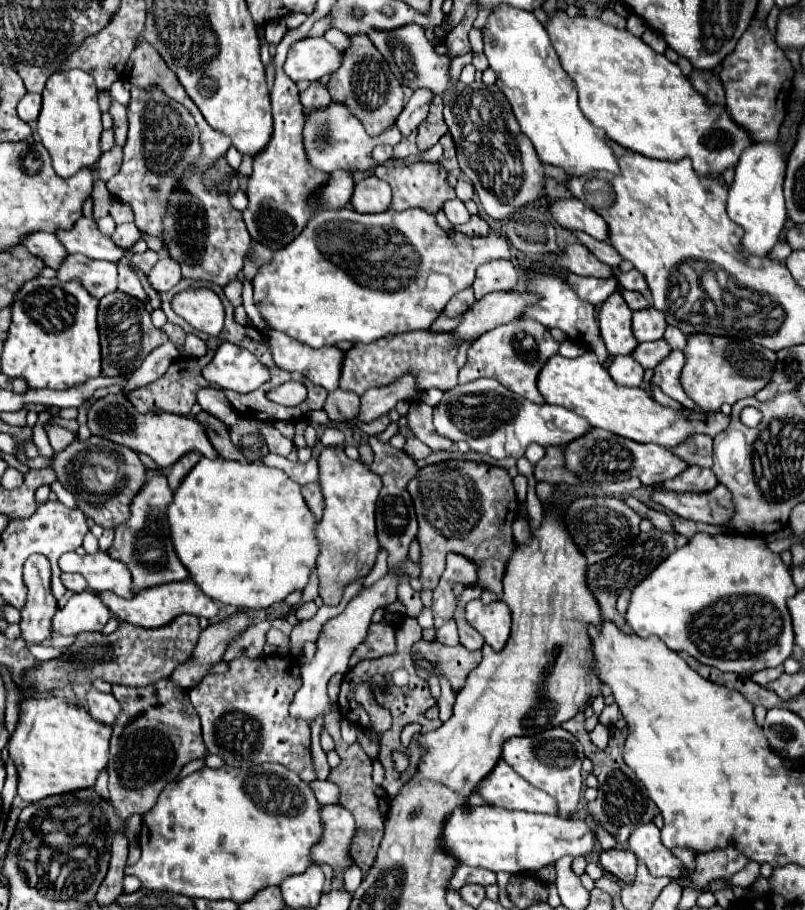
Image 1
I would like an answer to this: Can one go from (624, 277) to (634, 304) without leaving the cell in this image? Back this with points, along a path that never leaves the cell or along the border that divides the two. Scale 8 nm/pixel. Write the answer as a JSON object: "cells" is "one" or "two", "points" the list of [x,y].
{"cells":"two","points":[[621,288],[625,290],[640,292],[641,294],[644,294],[645,296],[648,296],[650,298]]}

